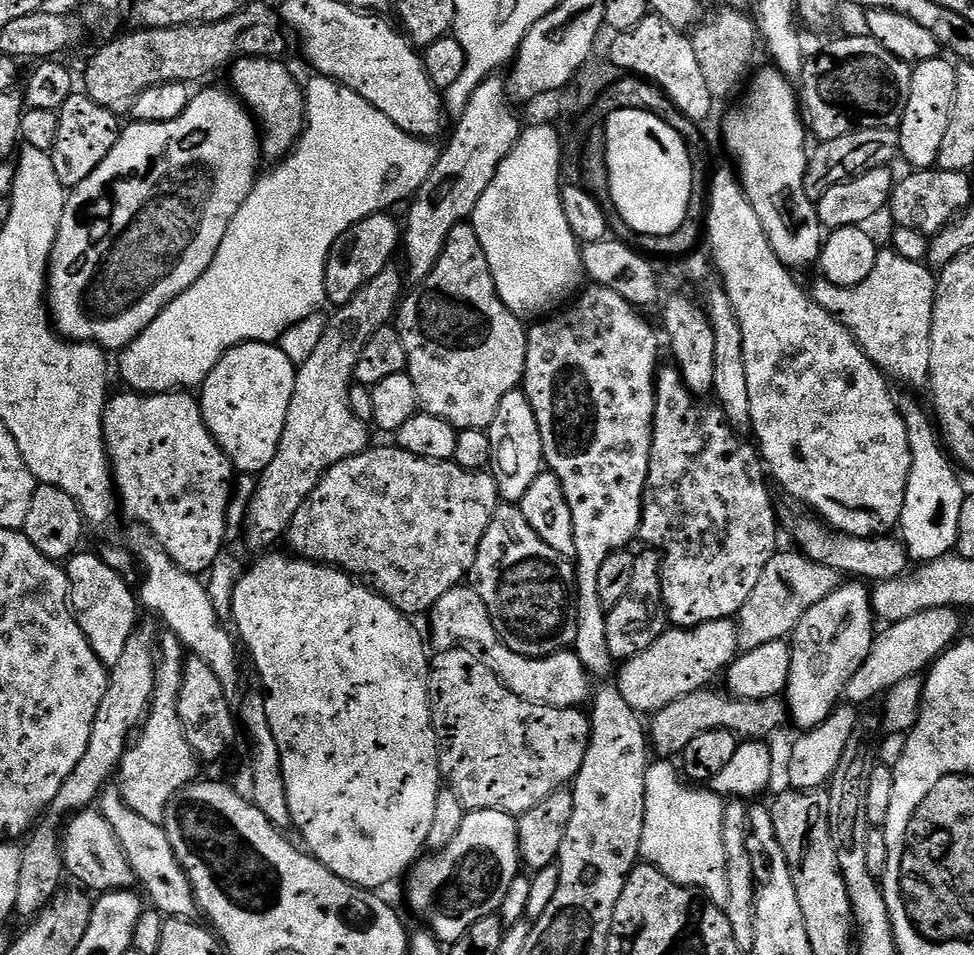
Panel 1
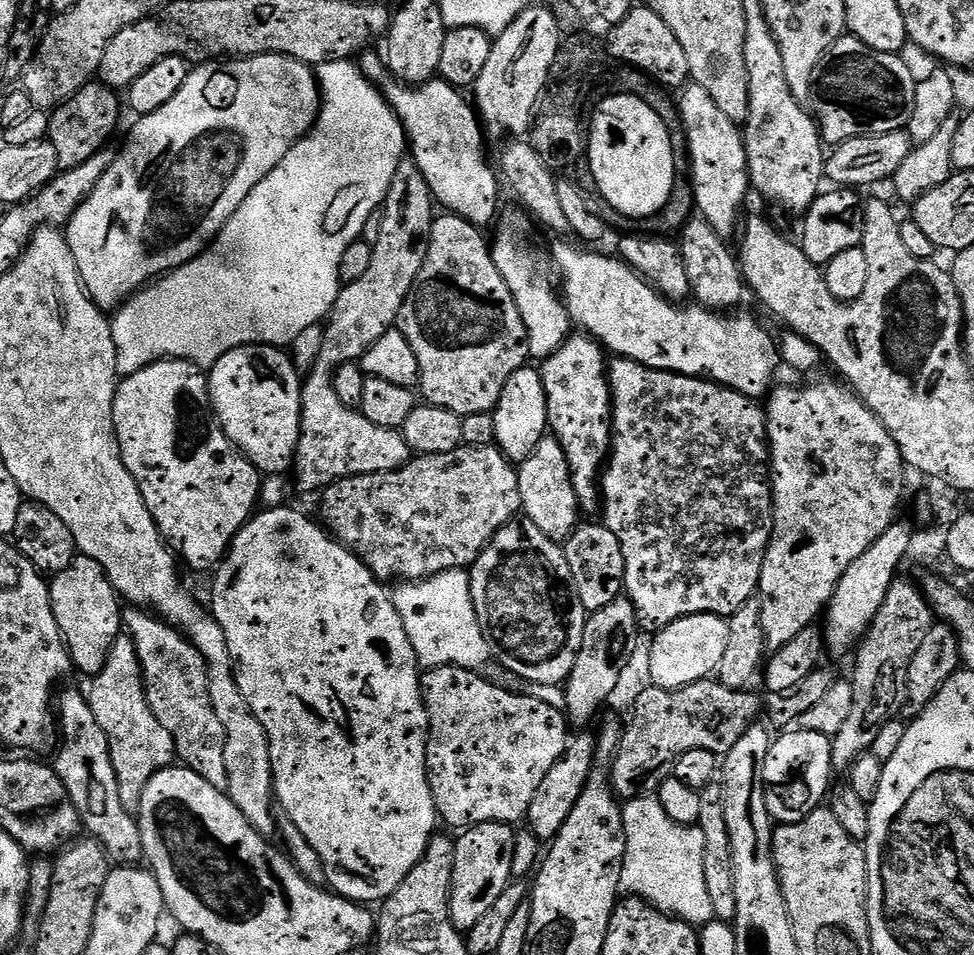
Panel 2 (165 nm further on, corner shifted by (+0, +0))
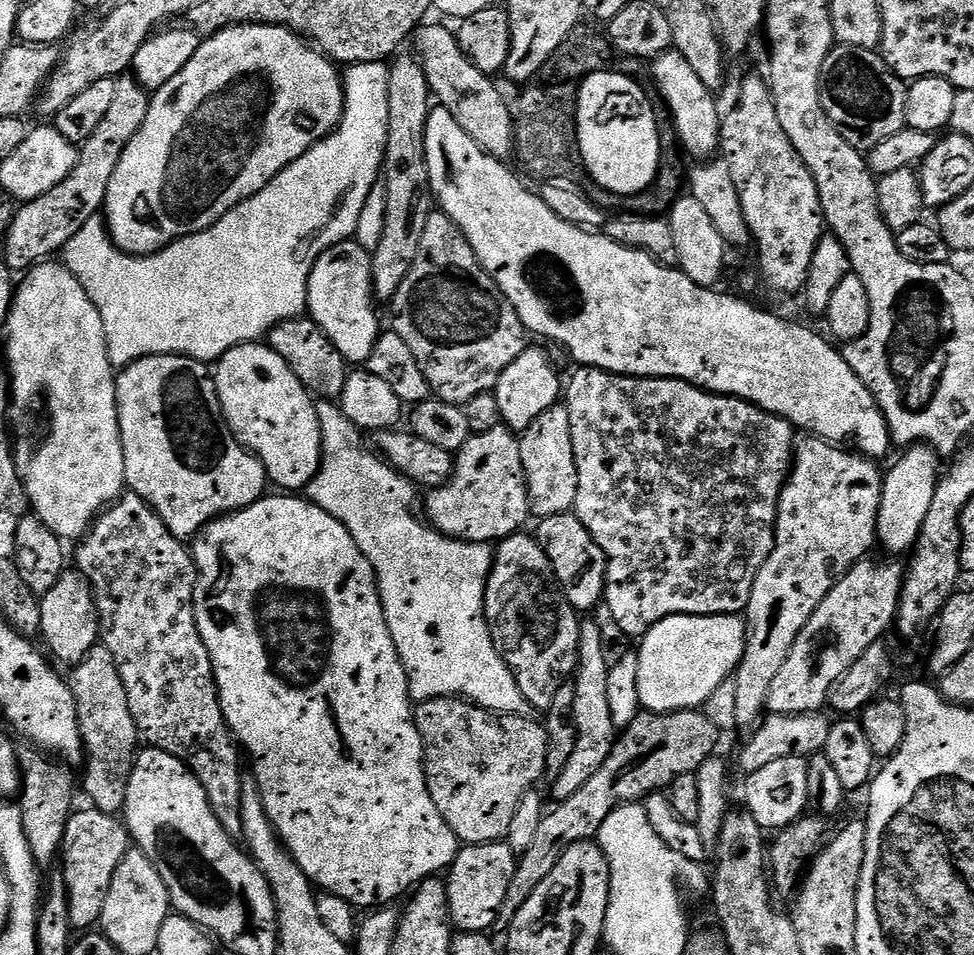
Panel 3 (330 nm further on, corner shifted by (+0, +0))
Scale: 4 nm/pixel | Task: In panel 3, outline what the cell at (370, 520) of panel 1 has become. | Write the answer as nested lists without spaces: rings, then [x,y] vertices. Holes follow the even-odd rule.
[[[499,427],[494,430],[477,432],[469,436],[459,452],[454,456],[456,470],[451,478],[440,488],[433,488],[427,493],[428,501],[424,508],[428,511],[427,519],[433,528],[443,536],[452,536],[456,540],[468,540],[472,544],[492,544],[505,540],[508,536],[515,536],[527,520],[528,511],[528,483],[524,477],[520,441],[517,433],[511,428]]]

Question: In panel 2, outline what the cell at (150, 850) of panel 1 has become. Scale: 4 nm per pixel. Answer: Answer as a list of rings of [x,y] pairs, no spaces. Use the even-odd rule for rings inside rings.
[[[68,688],[58,696],[58,744],[60,740],[60,753],[54,759],[56,773],[68,790],[69,799],[80,814],[83,827],[87,835],[98,840],[108,854],[109,861],[116,866],[130,866],[143,859],[143,846],[141,844],[141,830],[137,817],[130,813],[129,805],[122,802],[122,794],[118,786],[118,774],[114,770],[112,755],[108,753],[108,739],[106,730],[98,726],[98,718],[94,718],[92,703],[87,695],[76,688]]]

